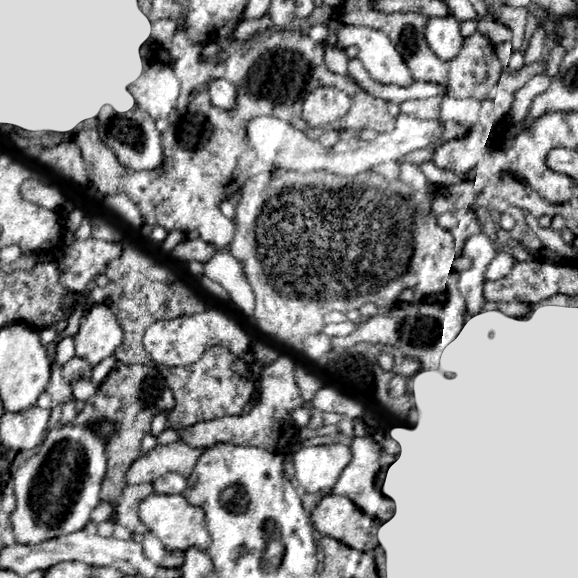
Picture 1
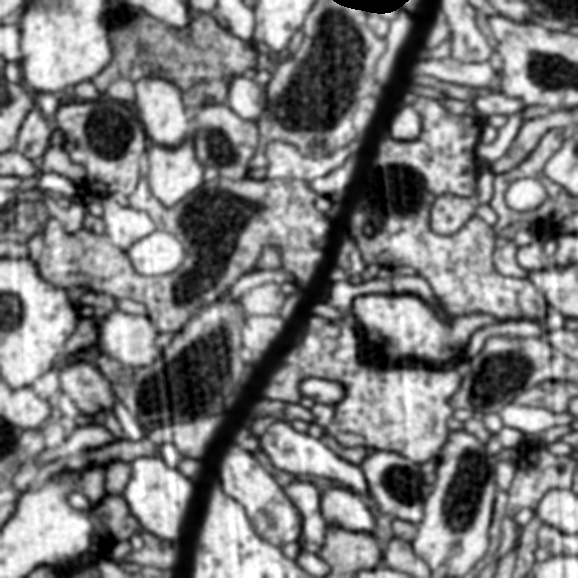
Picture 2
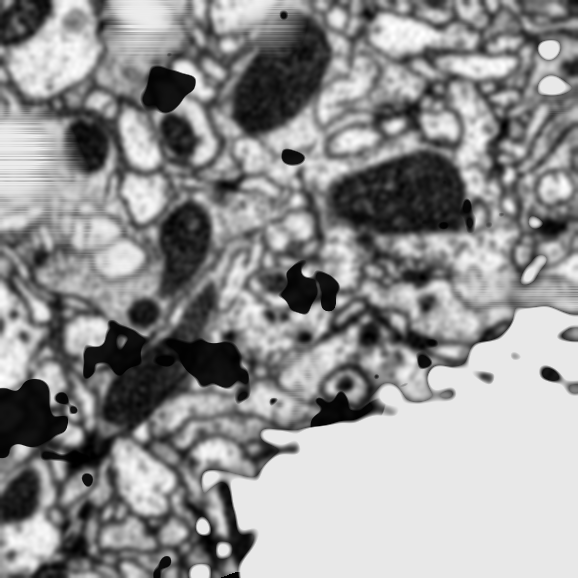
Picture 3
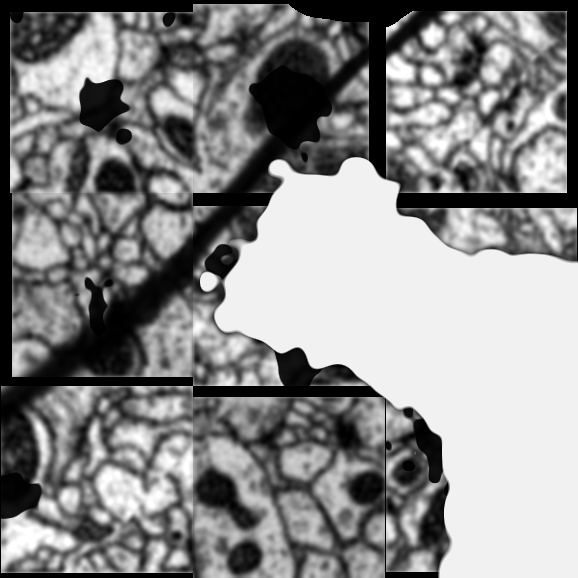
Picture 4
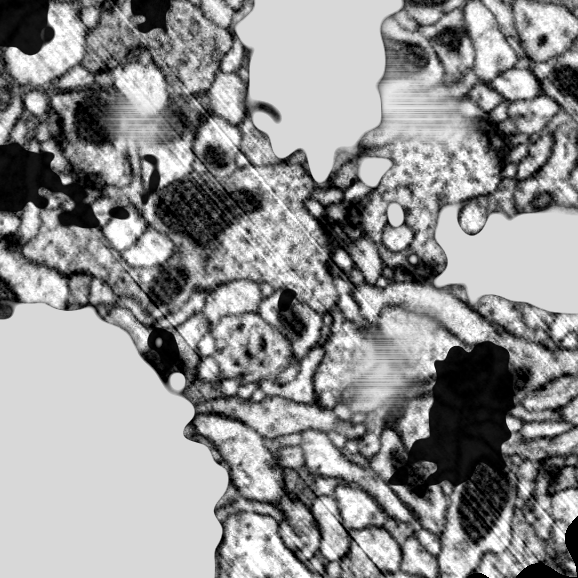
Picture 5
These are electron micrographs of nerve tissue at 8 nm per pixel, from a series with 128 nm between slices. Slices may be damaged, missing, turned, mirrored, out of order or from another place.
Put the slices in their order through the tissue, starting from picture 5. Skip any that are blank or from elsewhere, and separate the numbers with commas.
5, 2, 3, 4, 1

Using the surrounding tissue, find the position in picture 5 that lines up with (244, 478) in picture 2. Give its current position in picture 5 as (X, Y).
(273, 488)

